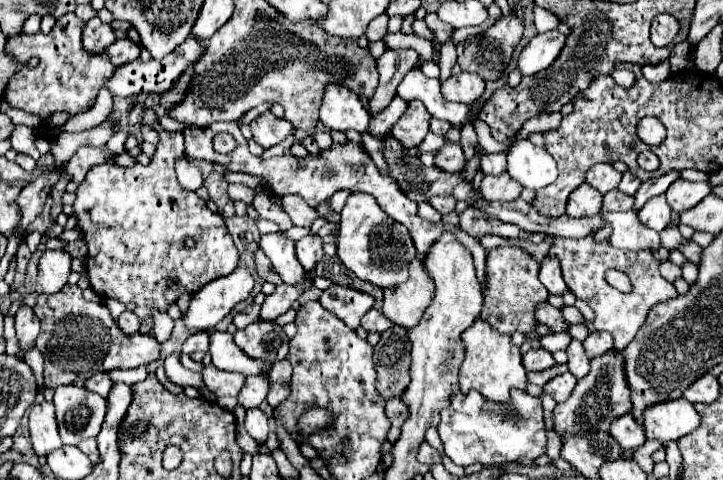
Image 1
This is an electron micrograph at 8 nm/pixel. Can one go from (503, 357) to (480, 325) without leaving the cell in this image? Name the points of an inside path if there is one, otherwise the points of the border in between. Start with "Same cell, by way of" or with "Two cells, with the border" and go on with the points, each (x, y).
Same cell, by way of (487, 340)

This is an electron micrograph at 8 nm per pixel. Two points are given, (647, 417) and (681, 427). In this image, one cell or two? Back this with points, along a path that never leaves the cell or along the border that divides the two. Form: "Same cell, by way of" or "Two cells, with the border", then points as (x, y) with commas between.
Same cell, by way of (678, 422)

